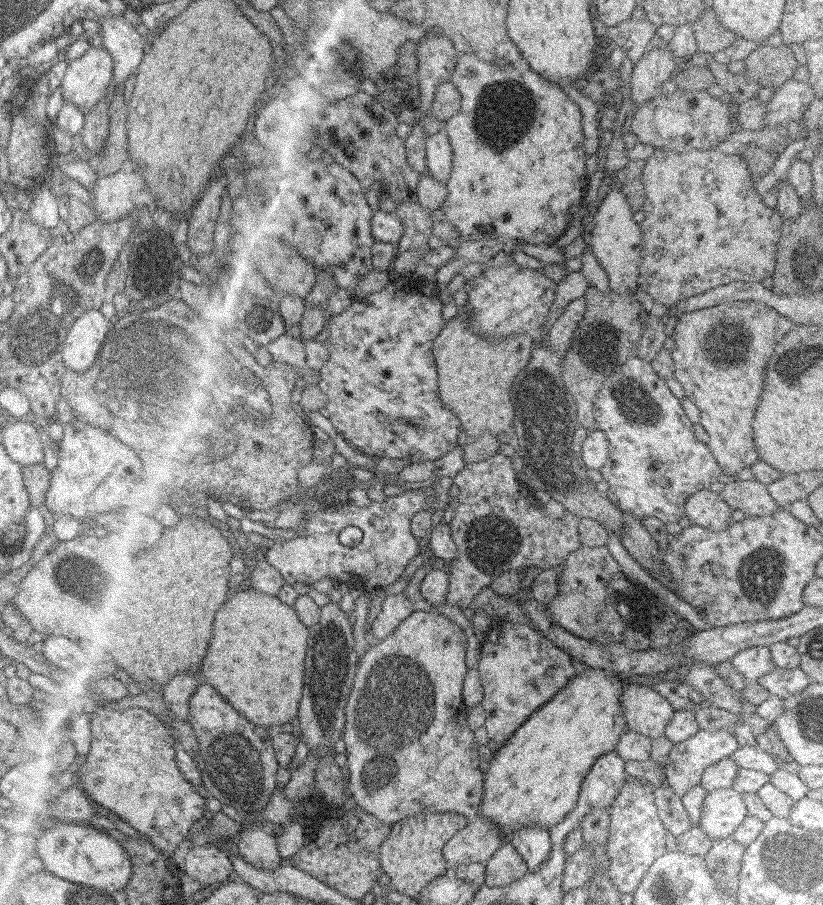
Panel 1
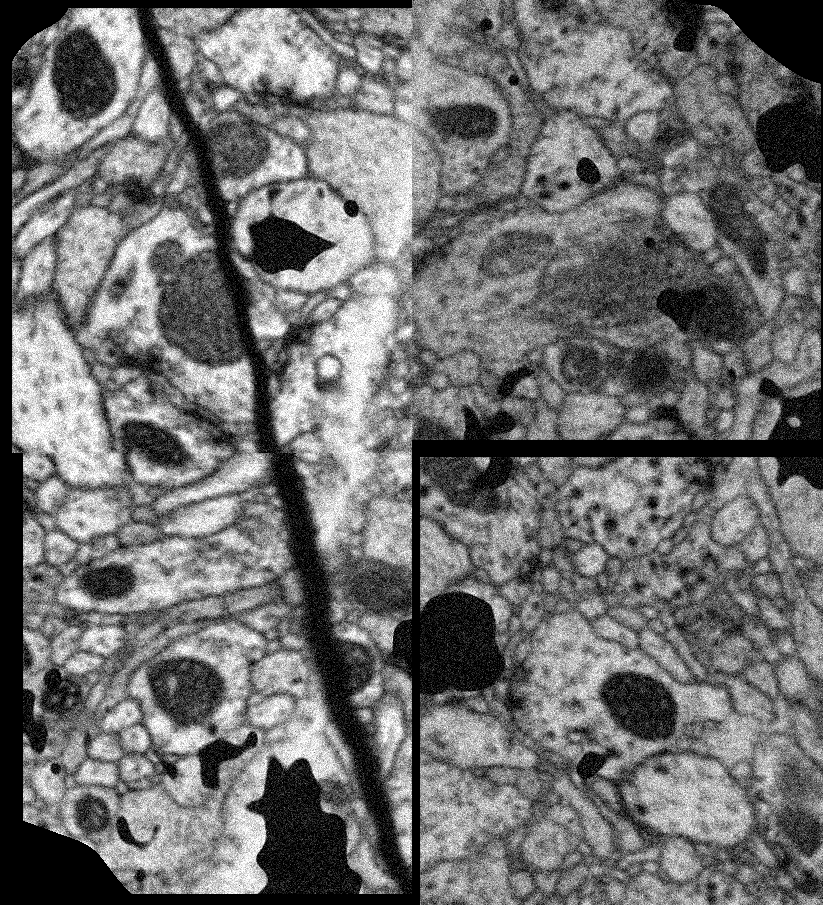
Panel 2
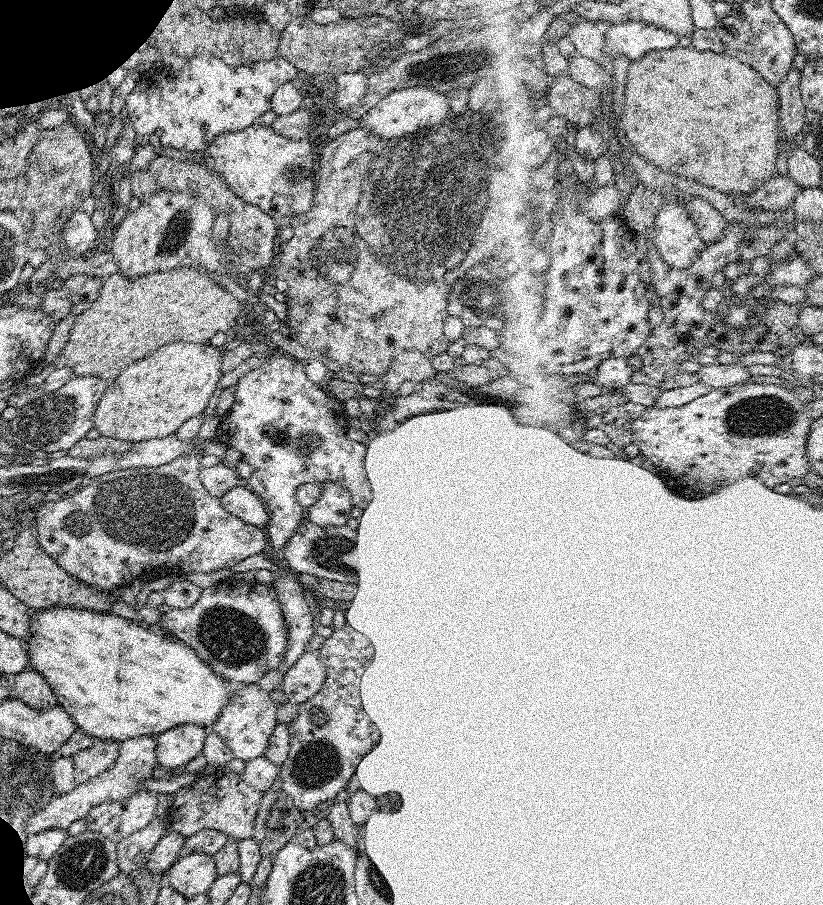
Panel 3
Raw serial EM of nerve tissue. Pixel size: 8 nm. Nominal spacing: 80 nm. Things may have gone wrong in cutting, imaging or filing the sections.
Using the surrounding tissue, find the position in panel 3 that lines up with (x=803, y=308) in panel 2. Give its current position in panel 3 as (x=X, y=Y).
(x=560, y=29)

